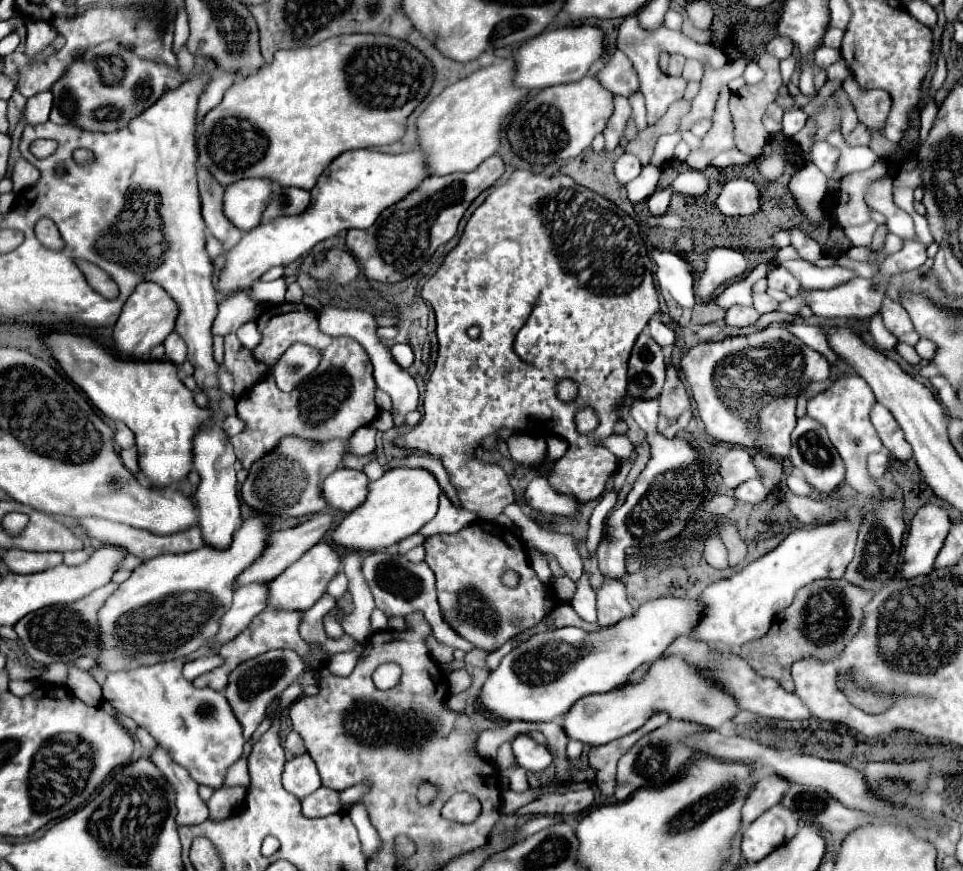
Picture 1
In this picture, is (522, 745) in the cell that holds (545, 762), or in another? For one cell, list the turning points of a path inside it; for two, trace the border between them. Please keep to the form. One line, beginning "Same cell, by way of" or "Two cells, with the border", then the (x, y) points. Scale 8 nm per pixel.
Same cell, by way of (529, 761)

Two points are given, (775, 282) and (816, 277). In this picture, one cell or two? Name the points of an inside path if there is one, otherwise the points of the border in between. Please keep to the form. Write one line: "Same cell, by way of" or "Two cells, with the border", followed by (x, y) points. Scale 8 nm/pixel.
Two cells, with the border (780, 265), (789, 270), (789, 272), (793, 274), (793, 276), (795, 276), (795, 278), (797, 278), (799, 282), (801, 282), (802, 287)

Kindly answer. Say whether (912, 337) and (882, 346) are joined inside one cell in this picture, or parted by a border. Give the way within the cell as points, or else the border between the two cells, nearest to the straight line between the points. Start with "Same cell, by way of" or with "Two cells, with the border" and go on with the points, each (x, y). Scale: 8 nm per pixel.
Two cells, with the border (879, 314), (882, 316), (882, 321), (885, 325), (885, 328), (887, 328), (887, 330), (891, 334), (893, 334), (894, 337), (897, 337), (898, 343)

